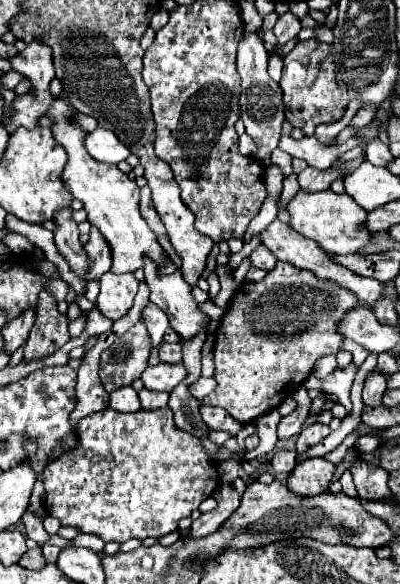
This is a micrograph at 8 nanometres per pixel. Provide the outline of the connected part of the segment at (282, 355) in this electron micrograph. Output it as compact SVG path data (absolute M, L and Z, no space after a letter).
M277 262L277 266L271 272L267 272L267 276L259 282L239 284L239 290L235 292L215 332L213 378L217 380L217 388L203 400L203 404L225 408L241 424L253 422L265 412L275 410L277 404L289 398L293 390L297 390L309 378L315 362L321 356L339 352L343 336L337 332L337 326L343 322L349 310L361 306L363 304L351 290L345 290L343 286L329 280L319 280L309 270L299 270L285 262Z

